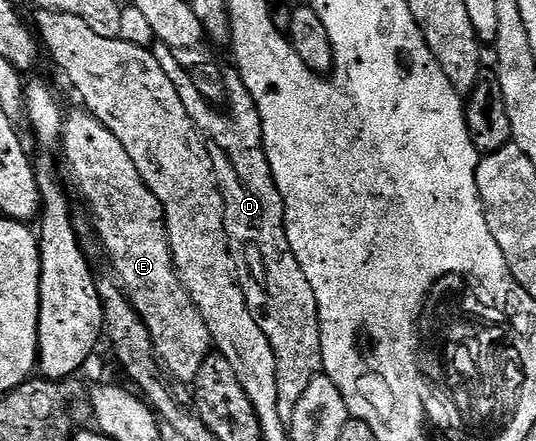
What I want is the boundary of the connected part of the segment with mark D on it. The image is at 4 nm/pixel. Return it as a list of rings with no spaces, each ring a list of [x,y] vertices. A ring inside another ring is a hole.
[[[156,43],[151,47],[152,54],[158,59],[162,71],[170,78],[170,83],[178,91],[178,99],[182,99],[182,107],[190,115],[190,119],[200,130],[208,142],[208,153],[212,156],[216,178],[224,200],[224,226],[228,236],[228,250],[236,268],[236,280],[239,281],[246,303],[250,307],[250,315],[254,315],[254,323],[262,327],[262,335],[270,339],[270,347],[274,347],[274,359],[278,359],[278,411],[282,419],[291,422],[294,407],[298,407],[298,399],[302,399],[306,387],[324,368],[322,359],[322,339],[320,338],[320,316],[318,303],[314,299],[314,287],[306,279],[302,267],[298,267],[298,259],[294,251],[290,251],[290,243],[284,230],[284,196],[274,183],[274,175],[270,171],[270,163],[264,154],[262,139],[262,119],[256,110],[250,91],[246,91],[246,83],[242,83],[240,70],[235,67],[225,68],[222,73],[222,84],[228,101],[228,117],[224,113],[215,113],[213,106],[194,87],[190,75],[174,59],[170,47]]]

